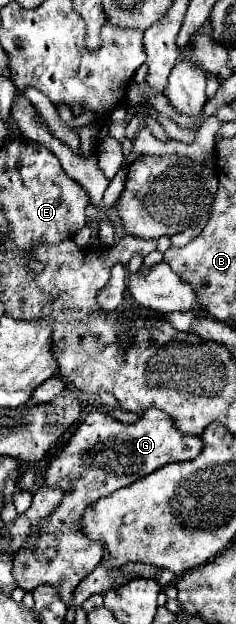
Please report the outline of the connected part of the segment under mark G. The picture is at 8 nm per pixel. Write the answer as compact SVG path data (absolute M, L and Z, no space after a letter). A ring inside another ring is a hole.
M161 410L145 412L137 424L123 424L107 412L89 412L85 420L77 426L71 440L55 454L47 456L47 468L43 472L41 484L49 488L57 486L65 494L55 512L35 524L31 538L27 538L27 542L31 542L35 550L23 550L23 554L17 554L17 586L33 592L33 588L41 584L51 584L63 596L65 604L69 604L75 586L103 558L103 542L89 540L87 534L81 534L85 510L93 506L101 496L129 486L169 462L183 462L195 458L201 448L203 444L199 436L179 432L173 426L171 418Z

